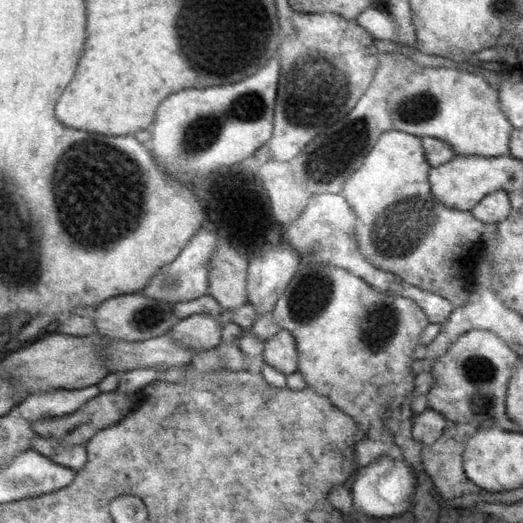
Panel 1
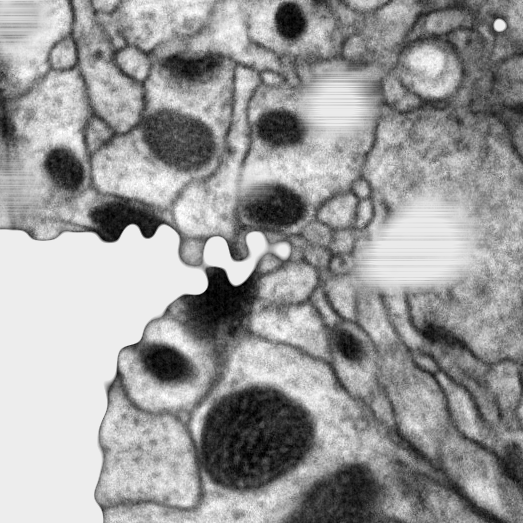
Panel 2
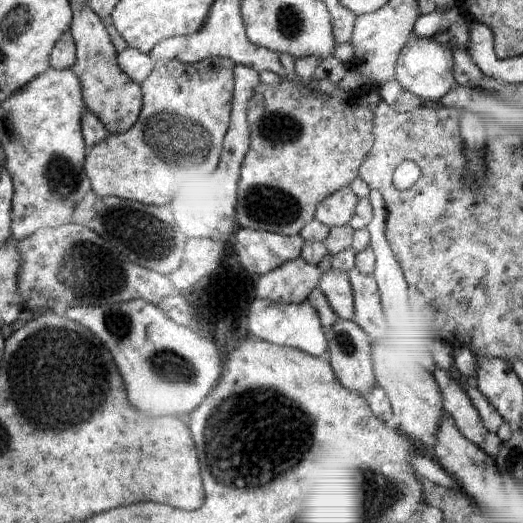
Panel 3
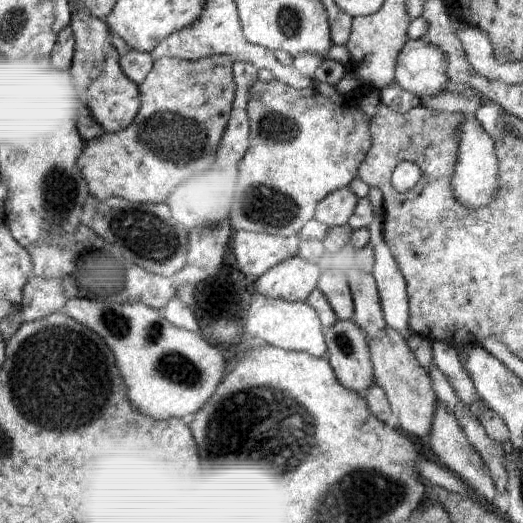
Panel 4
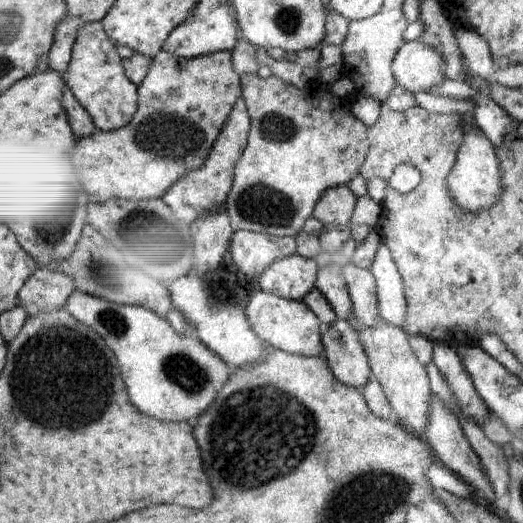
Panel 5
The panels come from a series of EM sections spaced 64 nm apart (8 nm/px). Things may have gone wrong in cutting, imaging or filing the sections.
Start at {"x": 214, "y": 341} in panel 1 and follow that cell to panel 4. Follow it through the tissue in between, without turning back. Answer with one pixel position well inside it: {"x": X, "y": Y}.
{"x": 334, "y": 283}

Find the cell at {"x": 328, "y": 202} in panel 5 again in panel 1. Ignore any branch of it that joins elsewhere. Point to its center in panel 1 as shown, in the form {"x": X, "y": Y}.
{"x": 278, "y": 354}

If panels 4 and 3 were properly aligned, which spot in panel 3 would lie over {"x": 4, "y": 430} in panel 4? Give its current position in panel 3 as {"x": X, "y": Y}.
{"x": 4, "y": 430}

